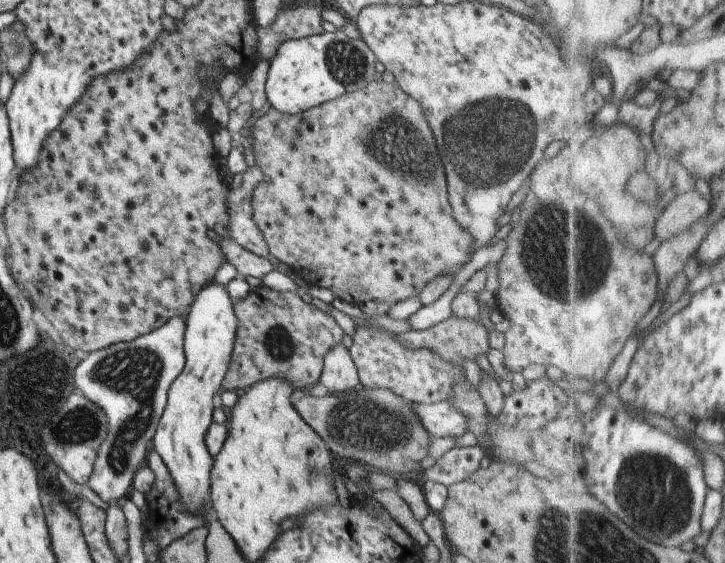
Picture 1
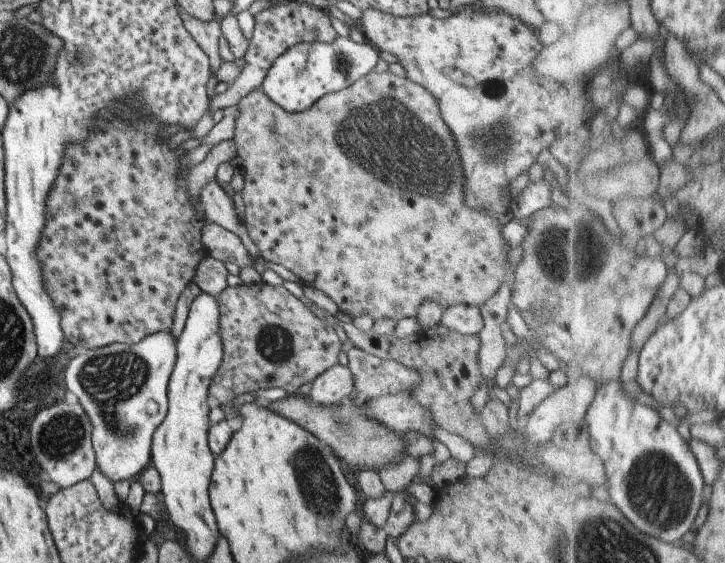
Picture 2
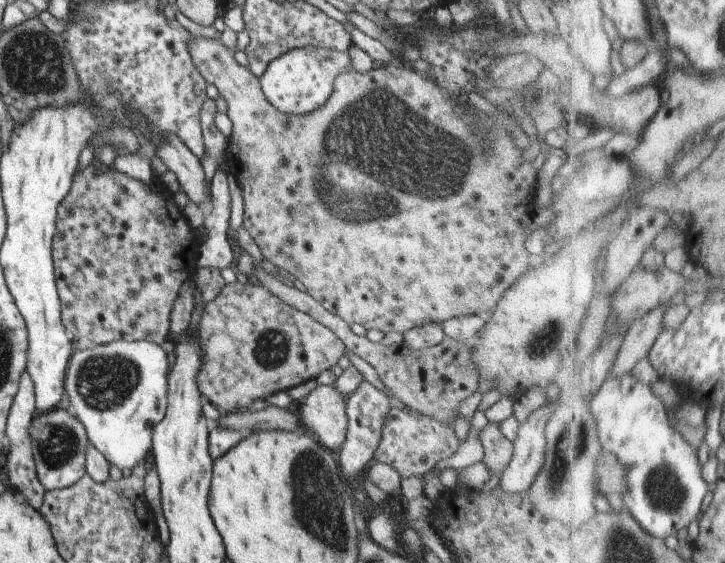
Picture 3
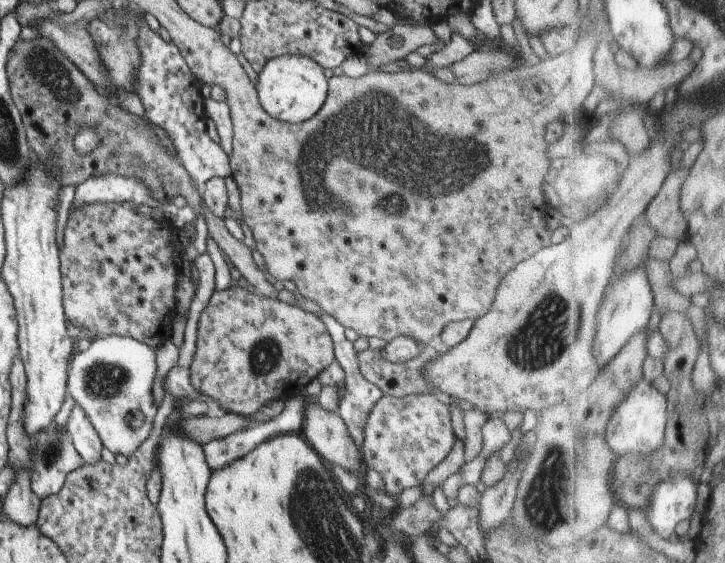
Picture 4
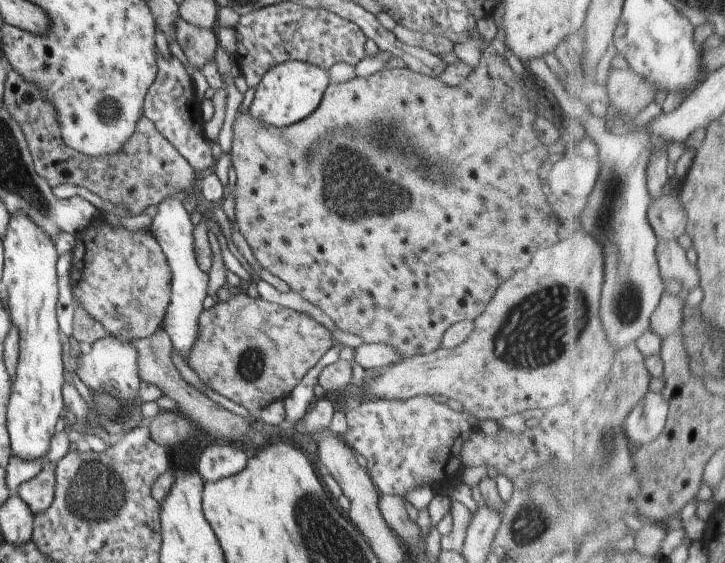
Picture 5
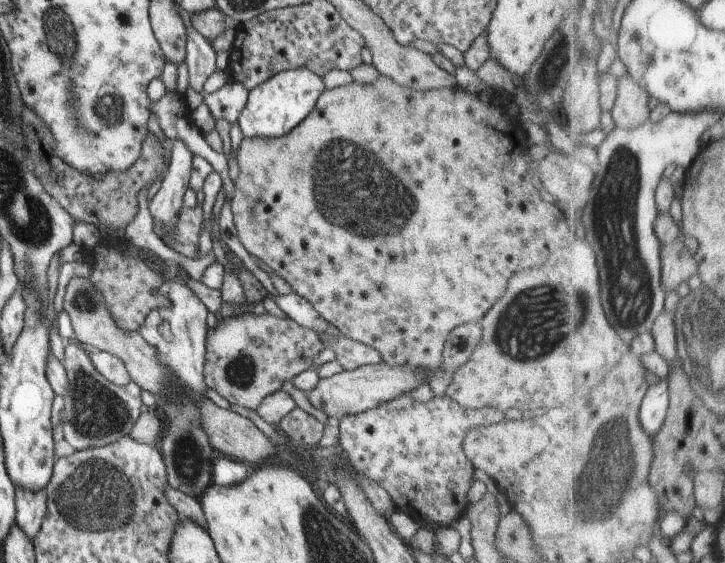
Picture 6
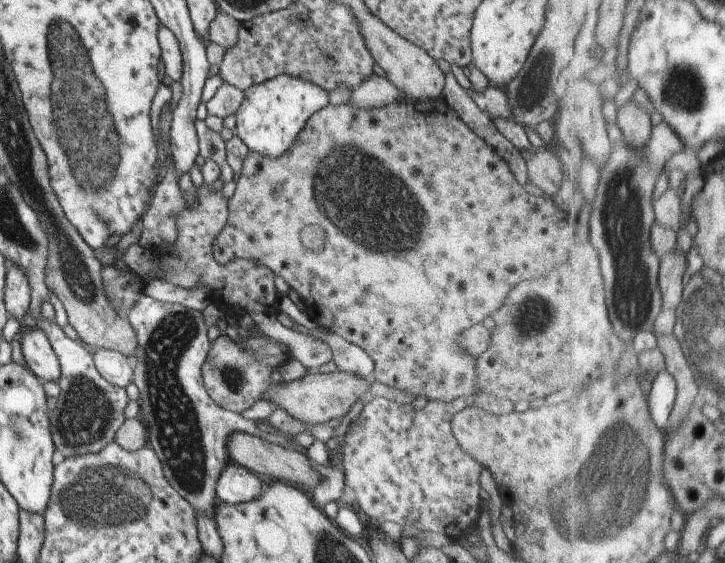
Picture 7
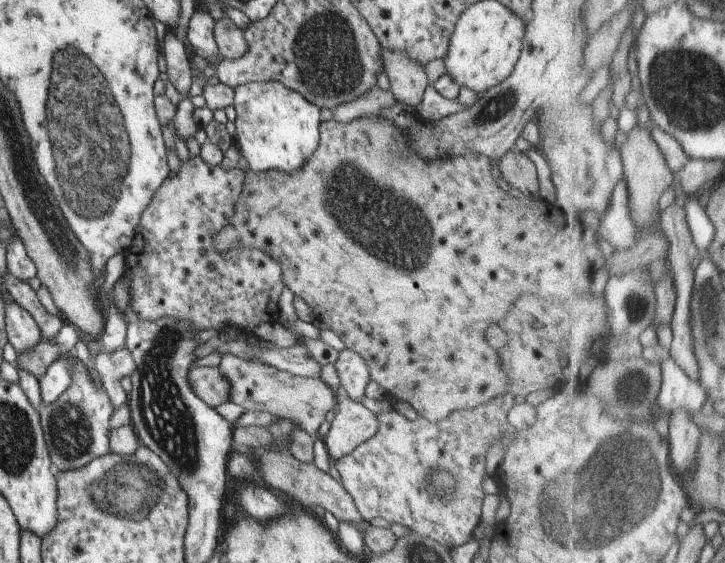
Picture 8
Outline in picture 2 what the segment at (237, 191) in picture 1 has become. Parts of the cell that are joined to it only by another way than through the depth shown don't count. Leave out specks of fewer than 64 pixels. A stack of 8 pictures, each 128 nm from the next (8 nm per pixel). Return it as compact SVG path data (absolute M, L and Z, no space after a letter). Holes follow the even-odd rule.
M209 182L199 193L200 206L204 210L209 223L232 232L244 244L248 255L255 260L258 250L255 243L249 238L246 226L237 219L237 212L233 207L231 197L221 189L216 182Z

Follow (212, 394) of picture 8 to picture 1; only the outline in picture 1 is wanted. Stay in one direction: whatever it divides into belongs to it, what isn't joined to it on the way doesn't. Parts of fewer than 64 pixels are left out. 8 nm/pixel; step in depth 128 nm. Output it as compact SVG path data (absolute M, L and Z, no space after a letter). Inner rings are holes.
M265 286L257 287L249 290L245 298L233 300L232 310L238 326L221 391L245 390L251 382L270 377L285 379L293 388L309 389L320 378L325 354L340 343L344 335L330 315L312 304L305 304L294 288L273 291Z

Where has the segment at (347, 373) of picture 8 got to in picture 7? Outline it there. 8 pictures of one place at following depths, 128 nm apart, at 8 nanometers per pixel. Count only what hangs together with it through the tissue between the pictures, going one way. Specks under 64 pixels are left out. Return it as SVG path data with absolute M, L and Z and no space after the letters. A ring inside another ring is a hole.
M296 324L294 330L303 335L311 334L316 339L323 341L330 348L332 361L337 371L355 373L364 379L371 377L374 367L373 359L363 349L360 349L359 345L350 343L334 332L327 330L323 332L321 327L307 330Z

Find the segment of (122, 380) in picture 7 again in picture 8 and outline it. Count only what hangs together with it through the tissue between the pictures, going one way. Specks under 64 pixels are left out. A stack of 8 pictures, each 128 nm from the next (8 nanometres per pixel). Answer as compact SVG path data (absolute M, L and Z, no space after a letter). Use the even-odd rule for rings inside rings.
M121 346L113 352L101 351L93 357L92 368L100 379L100 384L110 400L111 410L127 401L127 395L121 389L120 380L129 378L135 370L127 347Z

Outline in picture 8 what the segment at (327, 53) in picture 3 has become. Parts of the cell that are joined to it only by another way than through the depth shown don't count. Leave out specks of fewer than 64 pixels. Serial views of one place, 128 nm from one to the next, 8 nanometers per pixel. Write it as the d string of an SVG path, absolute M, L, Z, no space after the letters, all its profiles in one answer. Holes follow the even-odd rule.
M279 81L254 82L236 85L234 88L232 106L235 116L235 142L240 153L246 160L246 166L251 171L283 171L292 173L298 171L302 164L311 156L318 143L319 109L305 100L303 96Z

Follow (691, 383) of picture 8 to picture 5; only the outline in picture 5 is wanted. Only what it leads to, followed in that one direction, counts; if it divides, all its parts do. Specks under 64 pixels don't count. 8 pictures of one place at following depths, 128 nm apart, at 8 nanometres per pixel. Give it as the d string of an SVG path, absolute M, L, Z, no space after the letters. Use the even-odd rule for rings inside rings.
M648 392L630 410L624 420L624 433L630 439L631 450L653 442L667 426L669 401L662 392Z

